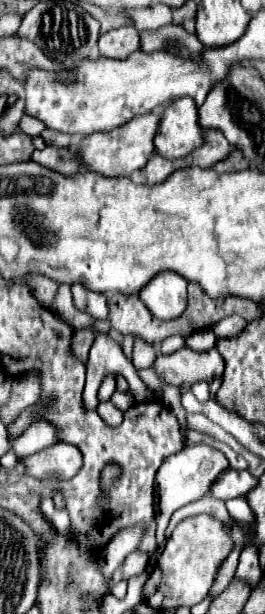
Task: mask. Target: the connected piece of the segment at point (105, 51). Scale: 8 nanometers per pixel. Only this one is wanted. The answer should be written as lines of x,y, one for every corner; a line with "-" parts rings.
118,27
98,39
100,55
108,59
124,59
134,51
140,51
140,35
136,27

